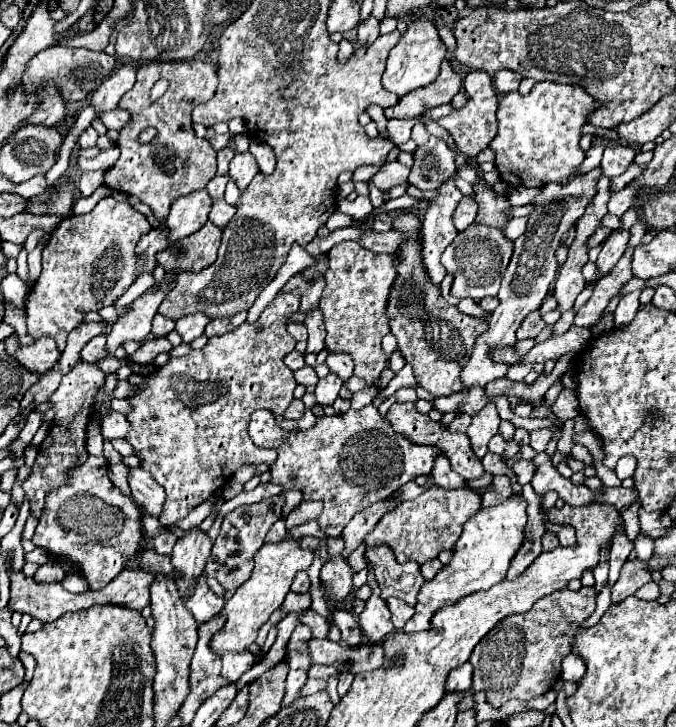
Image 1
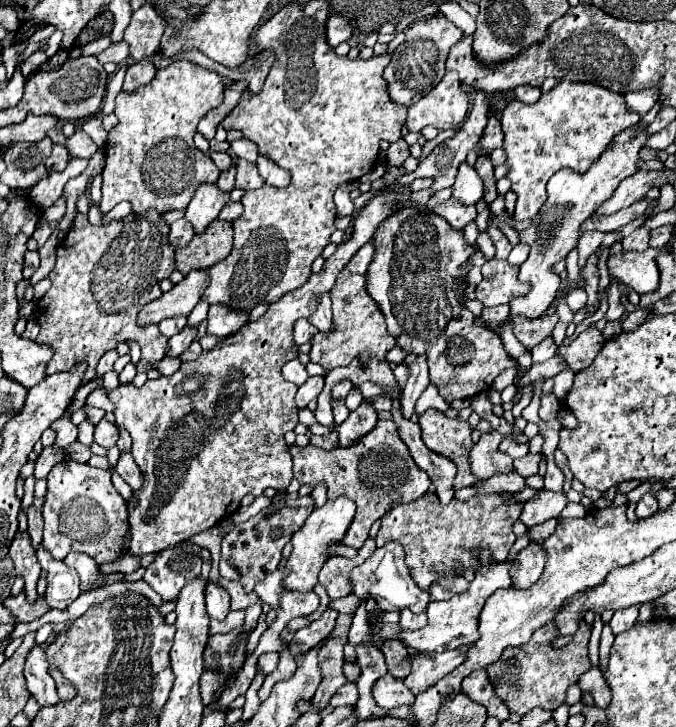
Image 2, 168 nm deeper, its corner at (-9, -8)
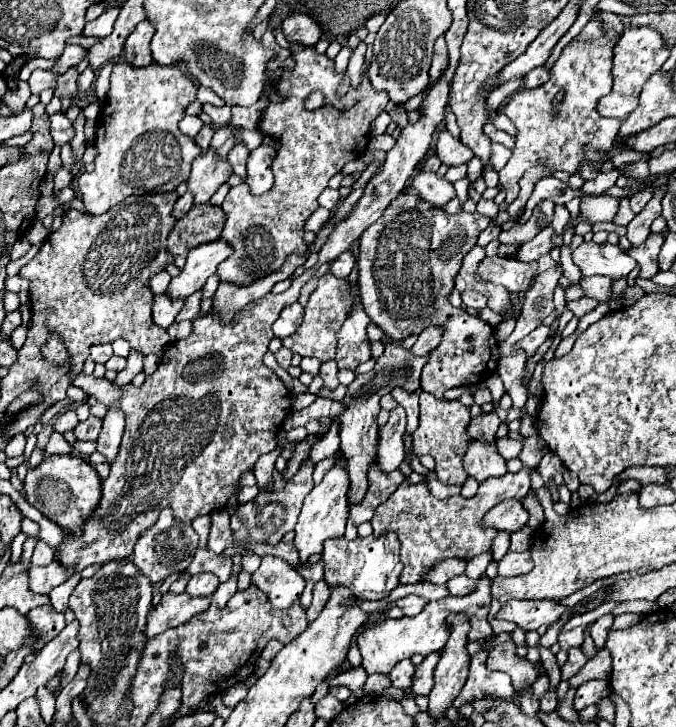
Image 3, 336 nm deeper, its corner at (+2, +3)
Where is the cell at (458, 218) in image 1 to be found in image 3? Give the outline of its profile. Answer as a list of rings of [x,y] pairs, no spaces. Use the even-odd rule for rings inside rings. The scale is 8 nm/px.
[[[419,172],[415,178],[413,178],[413,188],[419,192],[419,196],[441,208],[445,204],[449,204],[457,194],[455,194],[455,188],[451,182],[447,182],[445,178],[433,174],[433,172]]]

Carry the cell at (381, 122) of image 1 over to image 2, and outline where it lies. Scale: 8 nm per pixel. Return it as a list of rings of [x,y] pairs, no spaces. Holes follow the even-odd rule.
[[[401,138],[390,145],[390,149],[386,153],[386,161],[394,167],[402,167],[402,163],[406,161],[408,155],[410,155],[409,145]]]

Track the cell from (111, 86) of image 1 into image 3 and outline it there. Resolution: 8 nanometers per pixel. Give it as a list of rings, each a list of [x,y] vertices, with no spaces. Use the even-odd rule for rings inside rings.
[[[147,20],[137,24],[137,28],[129,34],[125,48],[123,48],[123,56],[131,66],[143,68],[143,66],[149,66],[153,62],[151,52],[149,52],[151,36],[153,36],[153,26]]]

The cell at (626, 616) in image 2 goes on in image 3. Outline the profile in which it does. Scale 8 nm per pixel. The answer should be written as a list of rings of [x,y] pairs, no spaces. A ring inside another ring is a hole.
[[[605,614],[605,616],[601,616],[601,618],[591,626],[591,636],[593,636],[597,648],[603,648],[605,636],[609,634],[611,624],[613,624],[613,614]]]

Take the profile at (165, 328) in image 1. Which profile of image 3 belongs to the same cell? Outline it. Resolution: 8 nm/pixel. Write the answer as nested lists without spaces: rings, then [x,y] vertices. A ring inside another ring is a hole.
[[[159,294],[155,296],[155,302],[153,302],[153,322],[159,328],[169,328],[175,316],[181,312],[181,308],[183,308],[183,300],[171,300],[169,296]]]

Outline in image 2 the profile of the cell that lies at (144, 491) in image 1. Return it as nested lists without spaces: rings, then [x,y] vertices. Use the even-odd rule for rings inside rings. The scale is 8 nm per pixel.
[[[122,451],[122,453],[120,453],[120,459],[118,459],[114,471],[116,471],[116,473],[134,489],[134,491],[138,491],[138,489],[142,487],[142,483],[144,483],[142,473],[140,473],[138,465],[134,463],[130,451]]]

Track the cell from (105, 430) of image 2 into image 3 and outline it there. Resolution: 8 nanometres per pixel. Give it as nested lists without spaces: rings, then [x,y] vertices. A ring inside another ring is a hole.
[[[89,416],[85,422],[79,422],[73,432],[75,432],[77,440],[97,440],[99,430],[101,430],[101,418]]]

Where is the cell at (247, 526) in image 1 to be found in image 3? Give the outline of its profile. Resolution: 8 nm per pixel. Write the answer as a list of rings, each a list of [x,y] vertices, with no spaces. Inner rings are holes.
[[[305,462],[299,472],[287,482],[283,492],[259,492],[253,500],[241,504],[241,508],[237,508],[237,512],[231,516],[231,532],[233,532],[233,548],[241,554],[253,556],[255,552],[249,550],[249,546],[253,542],[265,542],[265,544],[279,544],[281,538],[285,536],[285,532],[293,530],[297,524],[297,516],[301,510],[301,504],[305,500],[305,496],[311,492],[313,488],[313,464]]]

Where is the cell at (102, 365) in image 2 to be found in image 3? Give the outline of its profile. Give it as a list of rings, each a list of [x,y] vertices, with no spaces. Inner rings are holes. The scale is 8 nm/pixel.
[[[95,344],[91,348],[91,358],[93,362],[99,362],[99,364],[105,364],[111,358],[111,354],[113,354],[111,344]]]

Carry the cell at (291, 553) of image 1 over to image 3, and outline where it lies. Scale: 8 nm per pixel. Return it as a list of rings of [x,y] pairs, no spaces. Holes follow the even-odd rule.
[[[331,468],[323,482],[313,486],[313,490],[307,494],[299,522],[295,526],[295,548],[299,552],[299,564],[307,562],[311,554],[323,552],[323,542],[329,538],[341,538],[345,532],[345,524],[349,518],[349,504],[347,504],[347,490],[349,490],[349,478],[347,472],[341,472],[341,468]]]

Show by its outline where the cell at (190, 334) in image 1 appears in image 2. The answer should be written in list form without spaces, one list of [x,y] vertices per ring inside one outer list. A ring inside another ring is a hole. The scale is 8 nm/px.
[[[212,305],[208,311],[208,333],[216,337],[228,337],[240,331],[248,321],[248,311],[232,311],[230,307]]]

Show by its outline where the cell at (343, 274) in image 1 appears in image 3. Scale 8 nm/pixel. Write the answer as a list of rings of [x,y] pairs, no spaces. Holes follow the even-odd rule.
[[[327,272],[325,276],[319,278],[319,286],[309,296],[303,324],[297,328],[297,332],[293,332],[289,338],[283,340],[283,346],[299,356],[311,356],[321,362],[333,360],[337,350],[337,332],[353,308],[355,308],[355,298],[351,294],[349,280],[335,278],[331,272]]]

